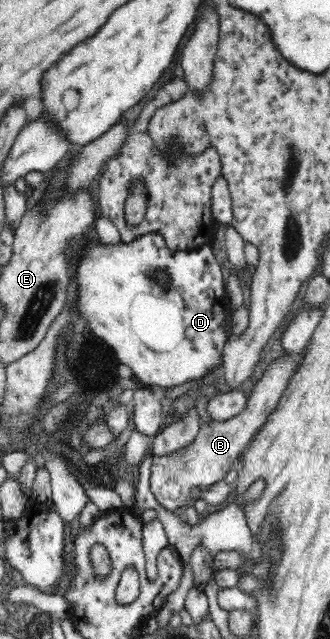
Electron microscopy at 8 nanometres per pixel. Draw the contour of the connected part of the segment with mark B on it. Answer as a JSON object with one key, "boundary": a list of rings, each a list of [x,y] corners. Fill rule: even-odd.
{"boundary":[[[284,354],[274,359],[255,384],[245,410],[226,421],[202,422],[199,432],[186,448],[166,456],[154,455],[151,462],[150,489],[157,503],[165,510],[183,508],[187,502],[195,500],[191,494],[199,488],[205,492],[216,482],[221,482],[231,468],[238,466],[239,460],[251,444],[252,436],[267,422],[269,415],[277,408],[282,393],[287,389],[291,376],[296,372],[302,356]]]}

